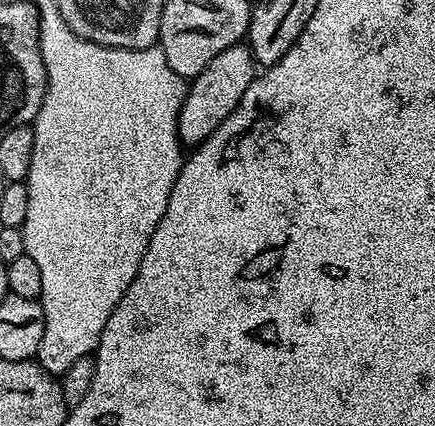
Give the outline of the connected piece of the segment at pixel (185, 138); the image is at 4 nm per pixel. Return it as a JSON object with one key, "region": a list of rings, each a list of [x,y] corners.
{"region":[[[238,43],[227,47],[227,51],[219,51],[219,55],[215,55],[215,59],[207,63],[199,76],[192,78],[185,90],[177,120],[177,134],[182,146],[196,147],[203,144],[221,126],[223,119],[227,119],[227,115],[231,115],[231,111],[239,107],[239,99],[243,99],[243,94],[247,92],[247,87],[251,87],[258,72],[259,66],[254,61],[248,44]]]}

